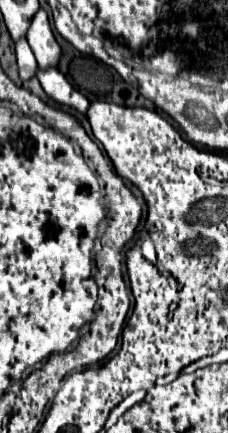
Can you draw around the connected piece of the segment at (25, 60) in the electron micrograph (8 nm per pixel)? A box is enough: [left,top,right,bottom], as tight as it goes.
[16,38,38,80]

